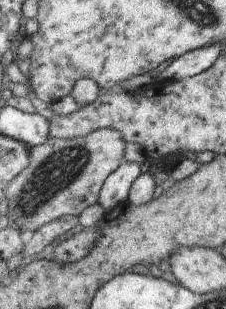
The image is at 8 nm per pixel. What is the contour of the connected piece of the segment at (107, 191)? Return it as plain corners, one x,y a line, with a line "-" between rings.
124,161
121,167
106,179
105,187
101,191
99,200
105,214
118,204
127,201
130,189
132,189
134,181
140,177
140,173
143,172
139,163

